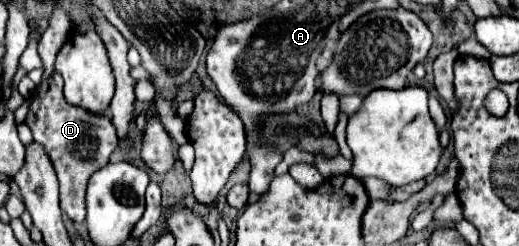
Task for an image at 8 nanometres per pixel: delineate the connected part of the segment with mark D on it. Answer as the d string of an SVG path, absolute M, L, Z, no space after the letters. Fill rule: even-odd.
M53 72L39 86L25 122L29 124L33 138L45 146L45 152L49 152L53 160L53 166L59 178L59 188L61 188L61 210L73 222L83 222L87 180L97 168L109 162L111 152L119 144L119 138L111 120L107 116L89 116L89 112L85 112L83 108L67 104L63 98L63 80L57 72ZM81 154L95 154L95 160L93 156L81 156Z

